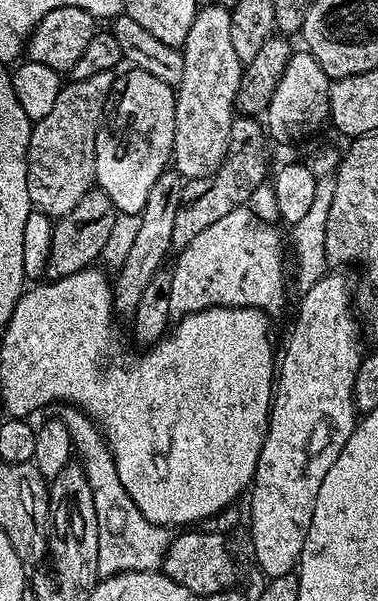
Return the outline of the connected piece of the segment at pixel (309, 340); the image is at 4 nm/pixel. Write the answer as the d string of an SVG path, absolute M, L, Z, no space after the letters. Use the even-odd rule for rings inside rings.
M328 272L324 275L323 278L320 278L313 287L310 287L307 291L302 294L300 299L300 311L296 314L296 323L292 326L292 335L288 338L288 347L285 348L284 354L282 350L282 357L278 362L278 377L274 382L274 397L272 399L272 413L268 416L268 435L266 436L266 440L262 444L262 452L258 456L258 468L256 469L256 475L252 478L252 484L250 487L250 495L252 494L252 503L248 506L248 518L252 521L252 554L256 557L256 562L260 565L260 570L262 573L266 574L269 579L285 576L286 573L293 572L297 569L300 553L302 552L302 548L304 547L304 541L306 540L306 536L310 532L310 520L314 516L314 504L318 500L318 488L322 488L322 480L326 480L326 472L330 472L330 467L334 465L334 460L338 460L338 452L342 452L342 448L346 448L346 440L350 440L350 436L356 430L356 424L358 421L358 411L356 409L356 405L354 404L354 380L356 379L356 373L358 372L358 368L360 367L360 359L362 357L362 349L360 350L360 338L356 335L356 322L352 319L352 310L354 311L354 302L350 297L350 290L348 294L348 282L343 278L343 273L340 272Z

